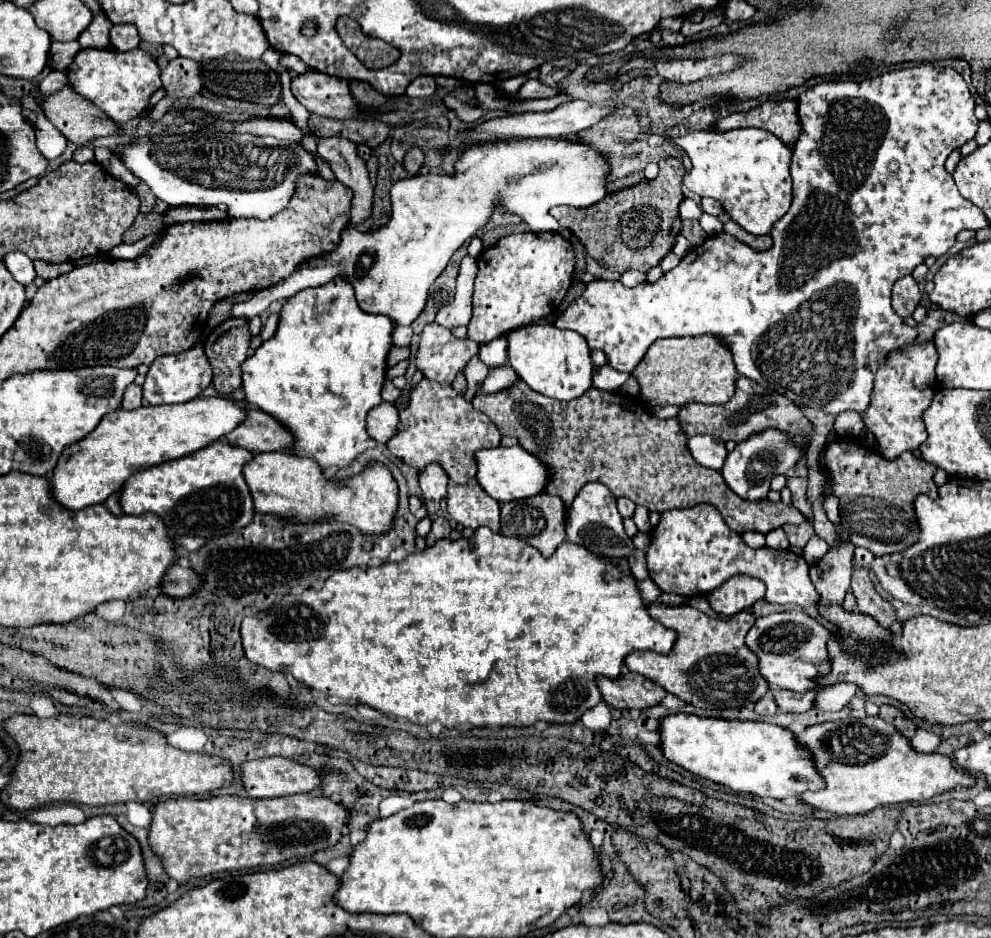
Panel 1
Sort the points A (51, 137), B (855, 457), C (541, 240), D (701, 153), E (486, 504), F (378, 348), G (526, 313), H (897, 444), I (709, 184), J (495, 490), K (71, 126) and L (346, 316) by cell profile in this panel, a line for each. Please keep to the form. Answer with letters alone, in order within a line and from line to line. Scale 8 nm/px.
A
B
C G
D I
E
F L
H
J
K

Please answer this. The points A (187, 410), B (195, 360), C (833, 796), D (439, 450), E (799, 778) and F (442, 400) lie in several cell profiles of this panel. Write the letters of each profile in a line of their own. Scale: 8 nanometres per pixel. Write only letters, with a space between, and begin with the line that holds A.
A
B
C
D F
E

